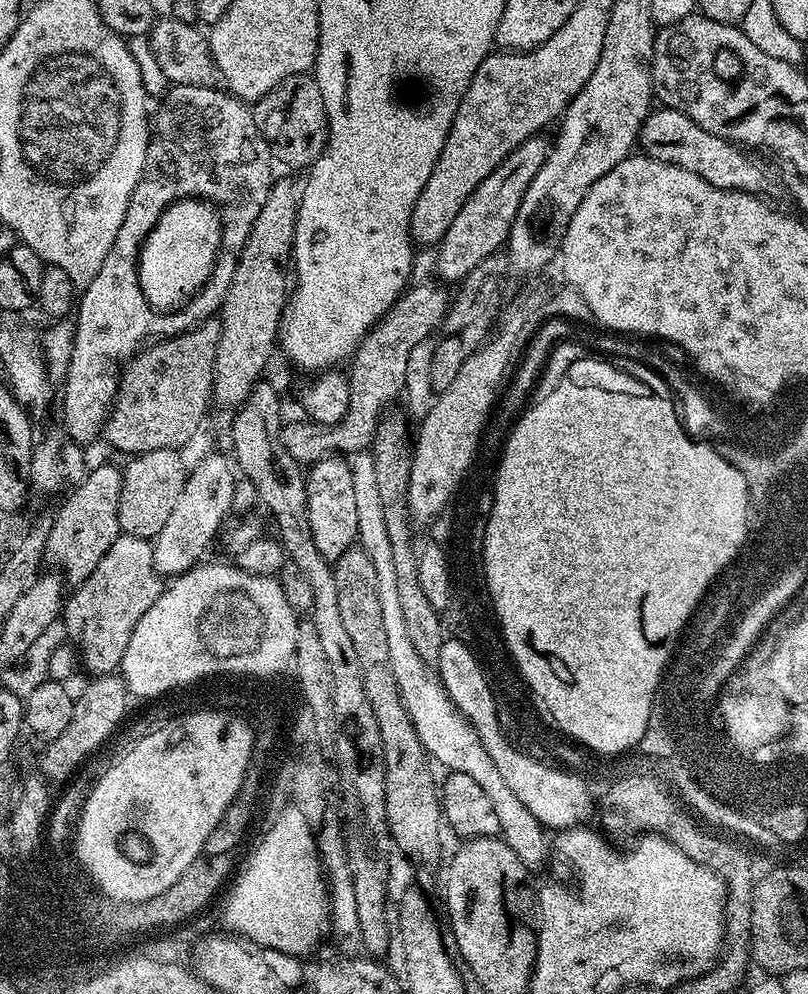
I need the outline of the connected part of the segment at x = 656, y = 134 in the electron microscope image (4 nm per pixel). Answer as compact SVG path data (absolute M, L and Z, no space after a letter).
M657 107L648 113L640 127L639 147L643 155L658 162L682 166L698 178L706 178L716 188L731 188L737 192L751 192L761 198L772 198L776 192L776 180L756 160L747 156L745 149L730 140L723 140L718 134L710 134L698 126L686 114L673 108Z

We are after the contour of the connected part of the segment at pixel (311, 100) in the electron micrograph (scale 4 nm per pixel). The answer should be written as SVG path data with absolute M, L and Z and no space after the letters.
M300 73L284 79L279 86L272 88L253 105L252 117L258 126L273 161L301 168L311 167L328 144L328 119L325 102L316 80L307 73Z

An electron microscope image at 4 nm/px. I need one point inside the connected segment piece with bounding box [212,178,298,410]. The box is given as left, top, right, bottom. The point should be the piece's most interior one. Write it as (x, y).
(249, 317)

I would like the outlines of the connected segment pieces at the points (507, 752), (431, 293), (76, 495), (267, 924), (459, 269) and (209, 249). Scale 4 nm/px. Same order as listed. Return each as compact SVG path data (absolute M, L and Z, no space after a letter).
M445 640L436 668L446 694L454 702L456 709L470 722L486 754L490 754L494 766L498 766L498 774L502 774L506 786L514 790L518 802L522 802L522 806L526 806L526 810L530 810L530 814L534 814L534 818L538 818L538 822L545 829L581 827L587 821L584 819L594 812L594 796L592 800L592 792L588 789L587 782L580 776L571 776L560 768L551 768L550 765L535 760L532 757L535 755L527 751L503 743L501 731L496 724L496 714L492 716L496 711L492 696L488 693L488 688L484 688L484 678L488 675L485 665L468 656L468 652L460 648L460 644L449 644Z
M432 283L413 285L401 293L395 306L363 337L349 363L351 400L346 414L339 422L331 428L313 428L314 430L304 430L298 422L285 423L281 427L283 445L295 461L302 466L310 466L327 455L351 454L371 447L380 417L393 405L390 403L398 400L403 393L406 361L410 358L410 352L443 325L444 316L448 312L449 292L442 288L443 285L436 286Z
M100 464L67 493L69 496L65 498L64 505L55 510L44 554L48 564L64 568L62 576L69 585L86 582L86 578L94 574L94 566L102 562L102 554L106 554L122 534L118 522L118 498L122 494L123 477L119 467Z
M284 812L270 824L263 838L252 849L254 850L249 854L244 869L235 873L227 889L229 892L228 901L224 904L224 924L228 928L225 929L265 950L284 952L287 956L307 957L307 952L323 938L324 927L327 929L330 924L326 877L322 871L321 855L317 852L314 828L312 830L302 813Z
M543 135L532 136L522 142L507 156L499 166L466 198L466 206L458 210L454 222L450 222L450 230L442 237L436 248L435 275L441 281L459 282L478 266L478 262L487 256L497 255L507 245L511 224L518 214L520 203L523 202L524 191L530 186L535 174L542 169L549 151L549 141Z
M199 198L176 201L161 214L144 240L137 264L139 286L147 299L144 308L156 320L172 320L172 316L184 316L184 312L192 316L192 304L216 280L214 266L221 236L221 216L209 201Z

